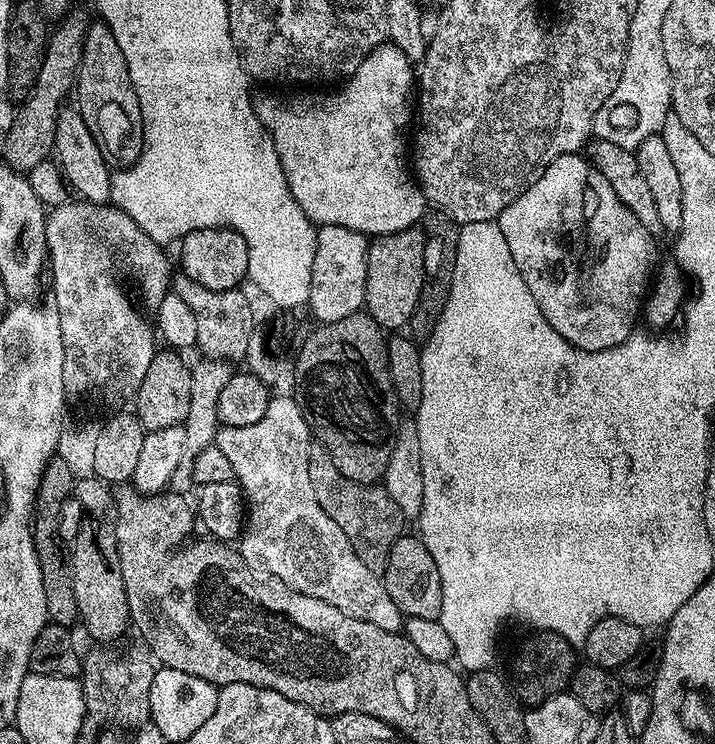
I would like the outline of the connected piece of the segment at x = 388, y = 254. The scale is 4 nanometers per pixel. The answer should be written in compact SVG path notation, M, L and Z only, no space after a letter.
M420 226L375 237L369 243L364 308L381 328L403 329L407 325L410 314L414 314L414 306L418 306L418 294L422 294L424 281L422 254L425 250L424 229Z

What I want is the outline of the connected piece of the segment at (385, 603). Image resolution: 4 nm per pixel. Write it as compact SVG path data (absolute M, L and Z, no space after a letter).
M273 395L266 406L266 414L262 414L254 426L221 427L214 443L230 461L232 475L246 501L244 530L238 537L238 551L244 563L257 573L269 572L272 580L281 580L295 592L338 606L338 610L350 618L370 622L378 626L378 630L400 632L402 614L398 606L394 606L394 598L390 598L384 589L383 579L356 553L350 538L342 534L342 526L338 526L322 506L318 506L308 473L310 433L299 399Z

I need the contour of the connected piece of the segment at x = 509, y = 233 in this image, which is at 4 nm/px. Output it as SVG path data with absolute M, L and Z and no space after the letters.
M573 154L554 158L554 162L550 162L550 166L542 170L542 178L538 178L534 186L527 188L521 196L514 198L514 202L510 202L510 206L506 206L506 210L502 210L498 223L502 230L502 238L506 238L506 246L510 246L510 254L526 286L530 286L530 294L534 294L534 302L538 302L538 310L542 310L546 322L550 322L550 326L554 326L554 330L558 330L558 334L562 334L562 338L566 338L566 342L570 342L575 348L597 352L598 350L610 350L610 346L618 346L626 342L626 338L631 336L637 327L636 319L638 321L641 319L642 305L650 291L650 281L654 276L652 267L656 264L657 241L648 233L646 226L642 226L642 222L634 218L634 214L621 202L618 194L614 194L614 186L610 186L610 182L602 178L602 174L596 169L591 159L584 157L583 160L582 157L583 155Z

